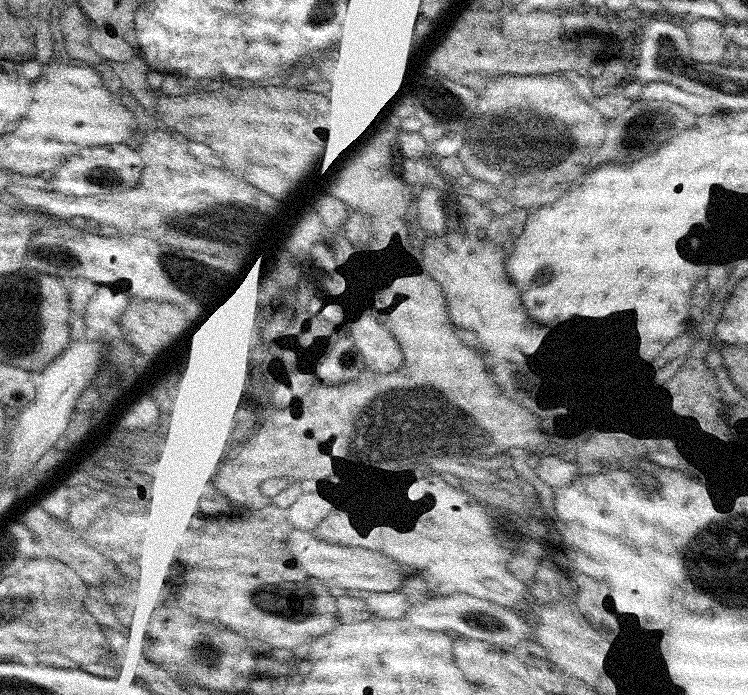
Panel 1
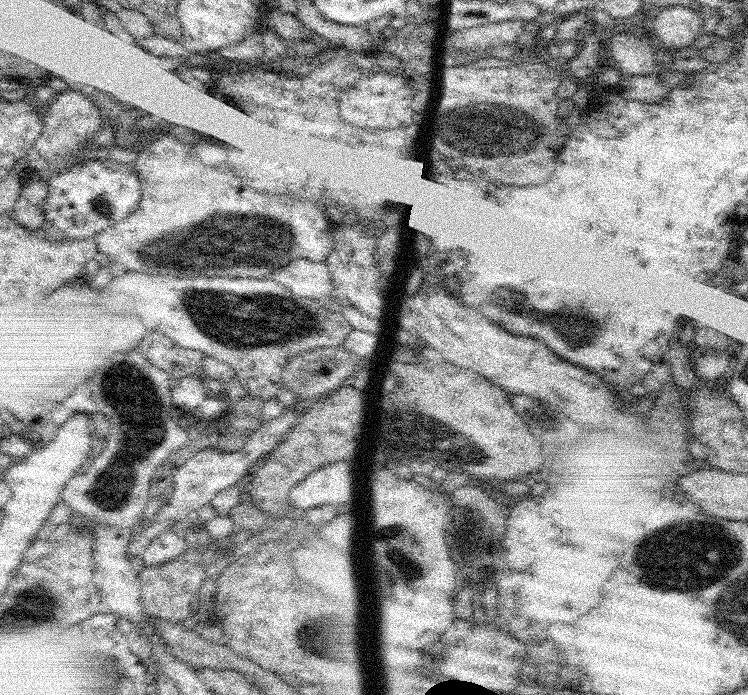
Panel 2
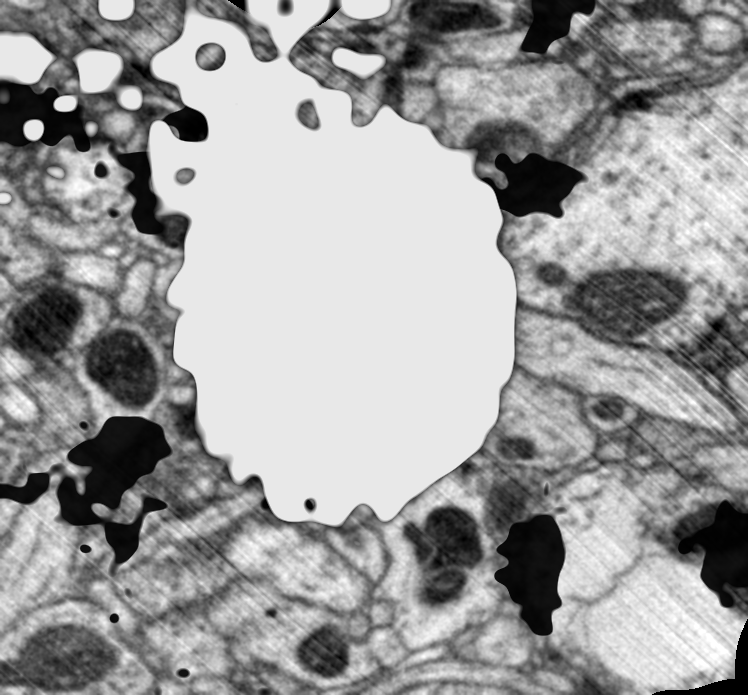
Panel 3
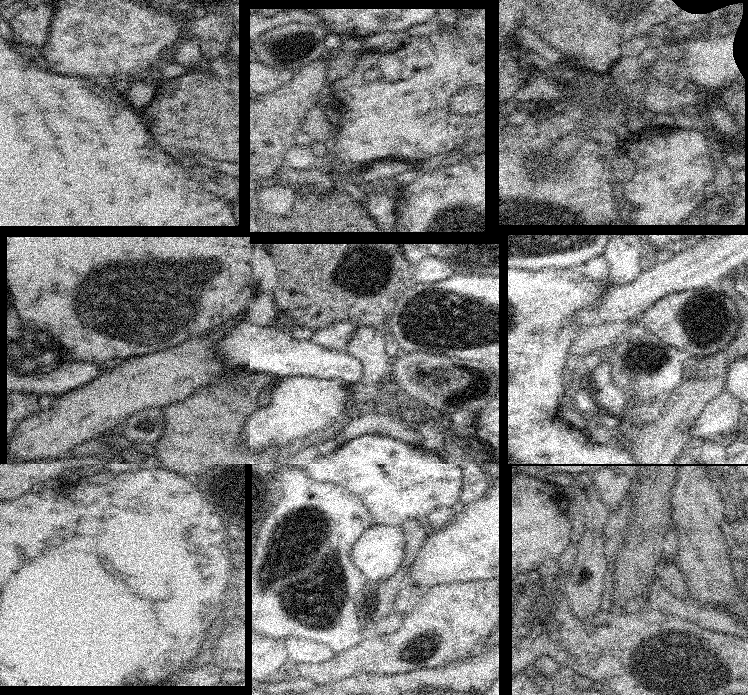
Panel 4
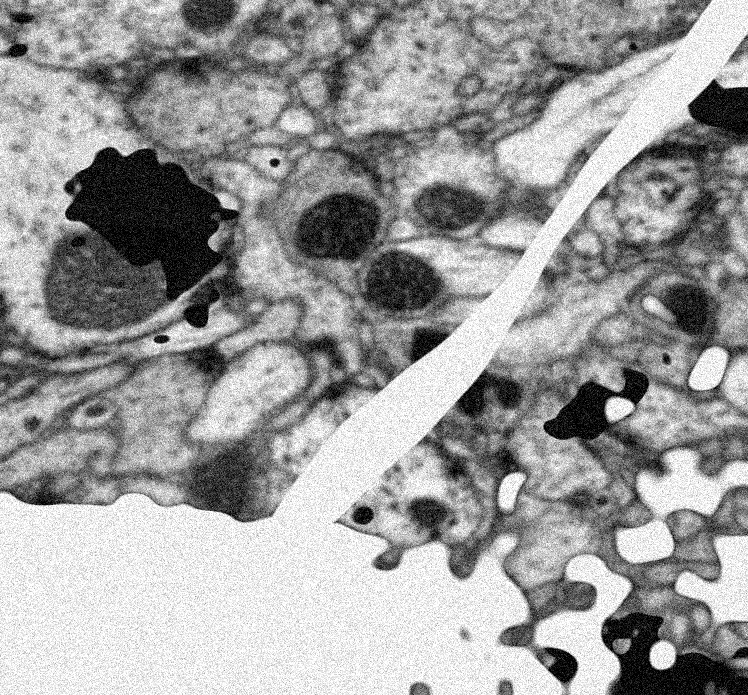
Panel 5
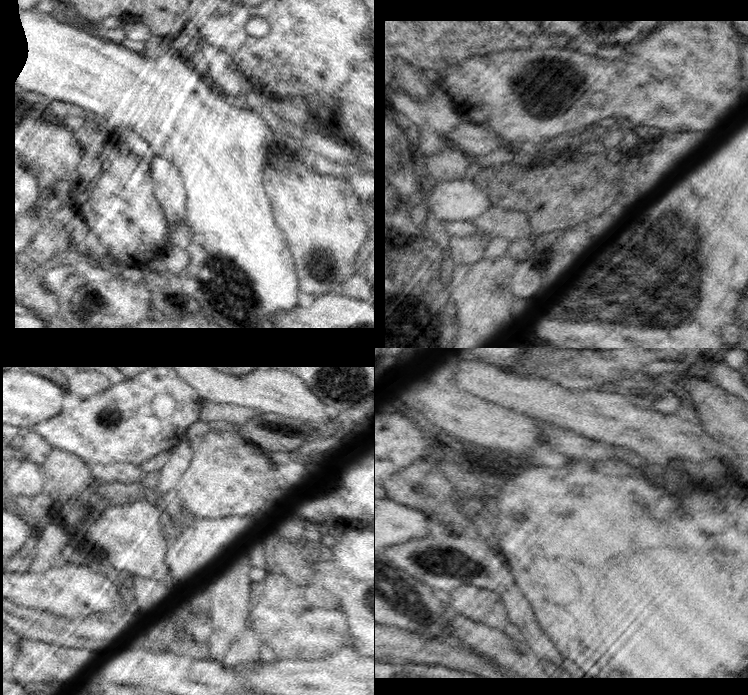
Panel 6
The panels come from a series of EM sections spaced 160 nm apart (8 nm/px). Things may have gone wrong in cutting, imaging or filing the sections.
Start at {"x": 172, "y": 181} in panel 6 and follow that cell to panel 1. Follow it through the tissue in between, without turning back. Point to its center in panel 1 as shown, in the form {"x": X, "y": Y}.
{"x": 107, "y": 304}

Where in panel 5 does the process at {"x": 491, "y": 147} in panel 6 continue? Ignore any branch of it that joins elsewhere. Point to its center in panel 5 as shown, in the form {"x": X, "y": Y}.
{"x": 267, "y": 49}

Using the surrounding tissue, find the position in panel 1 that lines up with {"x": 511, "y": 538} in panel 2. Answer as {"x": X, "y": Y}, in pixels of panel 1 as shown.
{"x": 556, "y": 524}

